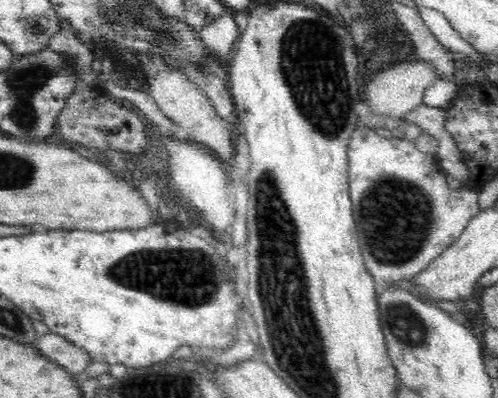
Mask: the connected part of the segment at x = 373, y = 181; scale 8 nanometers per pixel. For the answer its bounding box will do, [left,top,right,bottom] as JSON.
[347,128,481,282]

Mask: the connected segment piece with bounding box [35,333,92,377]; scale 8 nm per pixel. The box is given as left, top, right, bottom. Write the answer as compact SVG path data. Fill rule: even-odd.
M44 334L36 341L36 349L46 359L54 361L60 367L64 367L72 376L82 376L84 370L92 363L88 351L82 347L74 345L68 339L53 334Z

